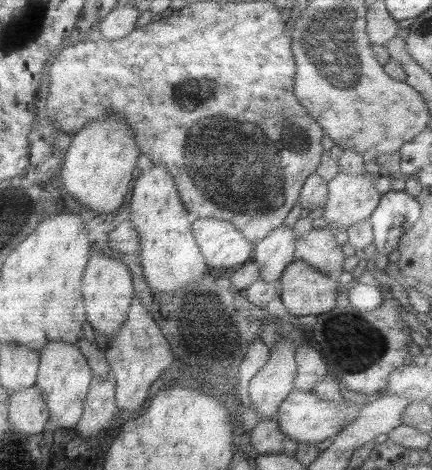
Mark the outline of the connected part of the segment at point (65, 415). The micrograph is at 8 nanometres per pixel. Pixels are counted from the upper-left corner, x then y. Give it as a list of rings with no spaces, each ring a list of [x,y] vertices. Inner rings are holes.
[[[53,341],[38,351],[38,367],[34,386],[47,407],[48,423],[62,429],[75,426],[82,415],[83,401],[93,378],[86,359],[76,344]]]

